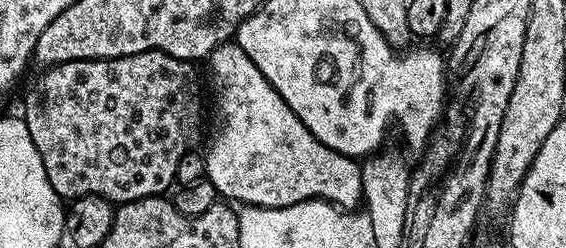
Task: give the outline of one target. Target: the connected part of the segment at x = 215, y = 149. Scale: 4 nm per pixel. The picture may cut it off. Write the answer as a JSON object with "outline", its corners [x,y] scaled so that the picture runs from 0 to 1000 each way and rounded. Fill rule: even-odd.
{"outline":[[[387,181],[366,230],[364,262],[375,274],[382,460],[375,472],[375,556],[360,617],[360,694],[390,798],[472,843],[553,802],[581,810],[610,851],[638,823],[638,653],[571,585],[512,448],[498,383],[484,367],[424,181]]]}

